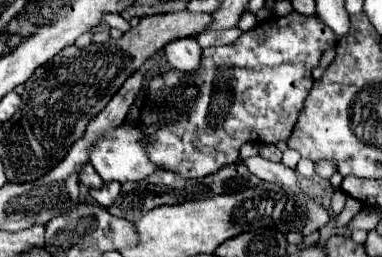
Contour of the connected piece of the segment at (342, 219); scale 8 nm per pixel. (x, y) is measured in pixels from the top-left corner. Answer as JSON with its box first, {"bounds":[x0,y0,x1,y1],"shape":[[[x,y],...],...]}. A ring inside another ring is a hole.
{"bounds":[336,196,361,226],"shape":[[[348,196],[344,210],[336,217],[336,224],[338,226],[347,225],[361,209],[361,202],[351,196]]]}

